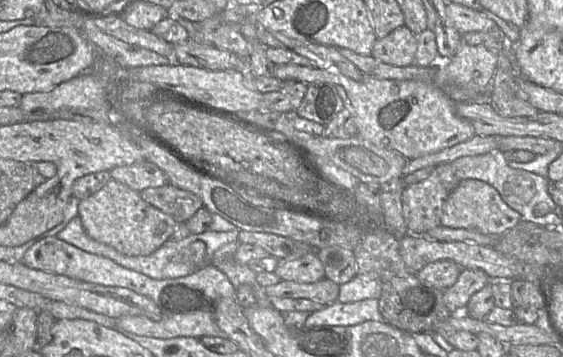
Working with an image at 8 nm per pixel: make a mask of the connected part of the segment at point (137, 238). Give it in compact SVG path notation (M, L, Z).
M113 179L92 196L80 200L77 216L89 237L127 256L152 254L169 240L178 224L170 215L144 201L139 192Z

